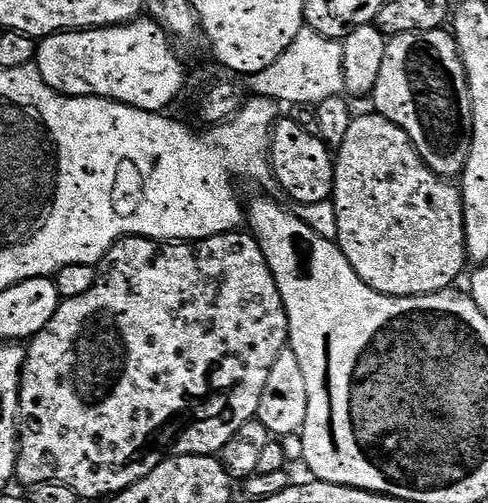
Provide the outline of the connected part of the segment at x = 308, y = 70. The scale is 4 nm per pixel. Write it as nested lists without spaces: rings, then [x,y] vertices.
[[[305,27],[299,35],[295,35],[287,51],[283,51],[283,55],[271,63],[271,67],[248,74],[248,92],[254,97],[267,97],[274,103],[286,101],[289,105],[316,107],[323,99],[342,96],[345,86],[342,71],[341,41]]]

